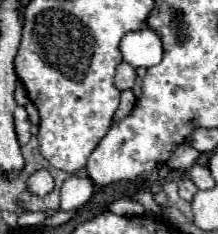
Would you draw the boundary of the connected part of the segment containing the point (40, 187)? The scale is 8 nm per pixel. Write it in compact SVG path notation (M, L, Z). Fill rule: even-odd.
M42 168L42 170L36 170L34 174L28 176L26 188L28 188L28 192L34 194L34 196L46 196L48 192L54 190L54 178L52 178L50 172L44 170L44 168Z

